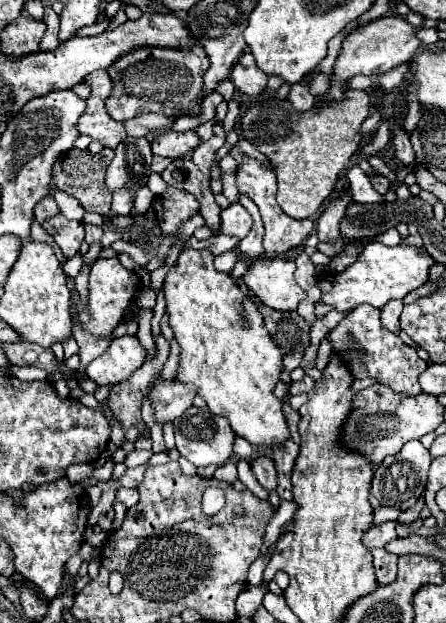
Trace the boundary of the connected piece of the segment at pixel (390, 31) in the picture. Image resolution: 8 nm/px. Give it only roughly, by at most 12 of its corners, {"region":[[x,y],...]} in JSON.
{"region":[[383,16],[353,30],[333,66],[327,100],[355,74],[381,76],[421,46],[419,28]]}

